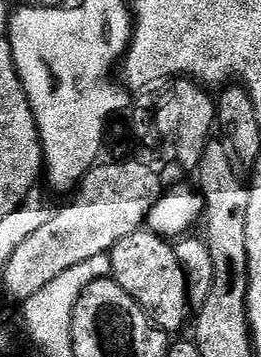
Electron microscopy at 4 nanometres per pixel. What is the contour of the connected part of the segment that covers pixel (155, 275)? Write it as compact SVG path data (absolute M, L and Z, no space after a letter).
M142 229L131 233L131 237L123 237L123 241L119 241L119 245L115 245L109 252L109 256L111 278L145 310L145 314L156 327L166 333L174 333L185 322L190 322L187 277L179 265L179 257L175 257L170 240L154 231Z

